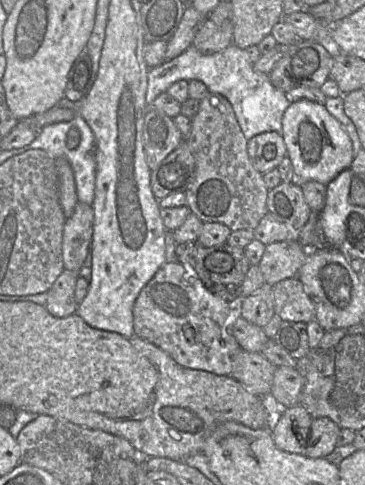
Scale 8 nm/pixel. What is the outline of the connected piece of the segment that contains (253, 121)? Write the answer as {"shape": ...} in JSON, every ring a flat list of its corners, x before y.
{"shape":[[234,44,210,55,202,54,191,45,178,57,149,68,146,104,149,108,158,95,166,92,173,83,179,80,199,80,207,86,209,92,218,93,231,103,247,141,264,132,282,134,282,118,291,103,284,92,272,85,269,74,256,72,253,64,247,50]]}

